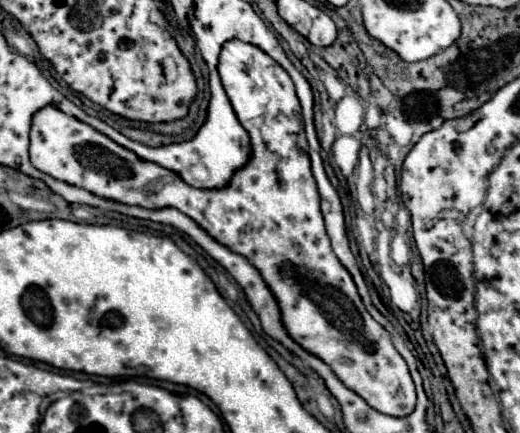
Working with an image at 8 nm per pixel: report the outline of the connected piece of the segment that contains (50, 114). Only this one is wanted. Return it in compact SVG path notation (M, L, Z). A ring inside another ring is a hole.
M239 39L227 41L223 45L223 51L219 55L219 75L235 113L239 113L239 123L251 137L249 161L241 169L237 169L229 185L221 189L195 189L187 185L175 171L169 171L151 161L143 161L133 151L117 145L107 135L71 115L65 115L53 105L39 109L33 117L29 147L31 163L41 173L81 187L103 199L125 205L139 205L145 209L179 209L201 229L205 229L209 237L213 237L233 253L249 259L249 263L261 273L263 281L271 289L281 311L281 323L295 343L299 343L307 353L325 361L337 375L337 379L347 389L365 399L369 407L393 417L409 415L415 409L415 385L411 381L407 363L393 347L391 335L367 313L349 271L333 253L329 237L325 233L325 223L319 209L319 193L307 155L301 105L295 95L291 77L259 47L243 43Z

